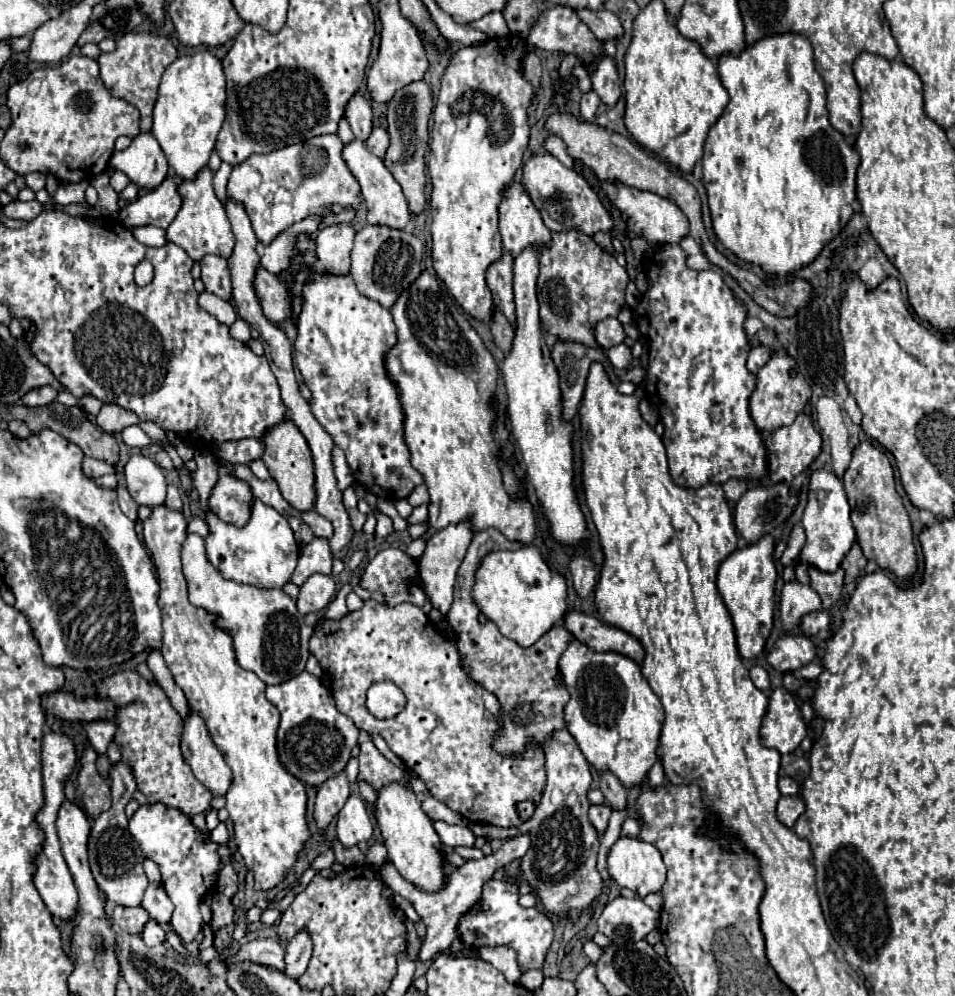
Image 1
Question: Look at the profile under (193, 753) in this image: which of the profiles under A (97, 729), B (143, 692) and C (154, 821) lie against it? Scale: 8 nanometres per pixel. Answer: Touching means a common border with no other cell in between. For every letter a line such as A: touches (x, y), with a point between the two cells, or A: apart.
A: apart
B: touches (189, 764)
C: apart

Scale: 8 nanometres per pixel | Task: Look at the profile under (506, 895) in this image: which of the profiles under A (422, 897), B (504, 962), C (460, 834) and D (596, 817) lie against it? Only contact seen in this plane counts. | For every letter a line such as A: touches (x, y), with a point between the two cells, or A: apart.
A: touches (471, 906)
B: touches (503, 947)
C: apart
D: apart

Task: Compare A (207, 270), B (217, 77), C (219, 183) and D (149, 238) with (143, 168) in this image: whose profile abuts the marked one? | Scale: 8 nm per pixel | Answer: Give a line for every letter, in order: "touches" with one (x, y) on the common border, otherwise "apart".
A: apart
B: touches (162, 150)
C: apart
D: apart

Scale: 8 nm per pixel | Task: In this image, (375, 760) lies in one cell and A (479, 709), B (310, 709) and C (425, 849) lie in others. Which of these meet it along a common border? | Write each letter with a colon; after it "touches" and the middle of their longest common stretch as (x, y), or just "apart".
A: touches (367, 731)
B: touches (357, 737)
C: touches (391, 782)

